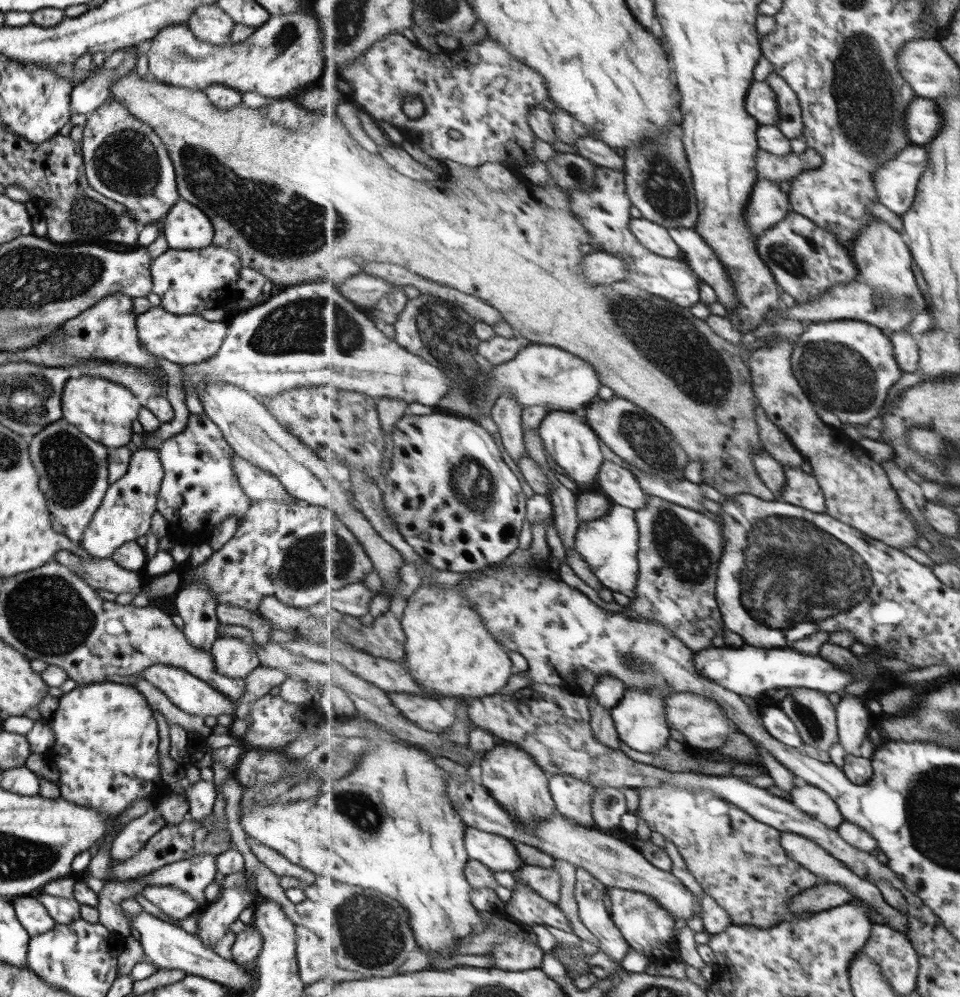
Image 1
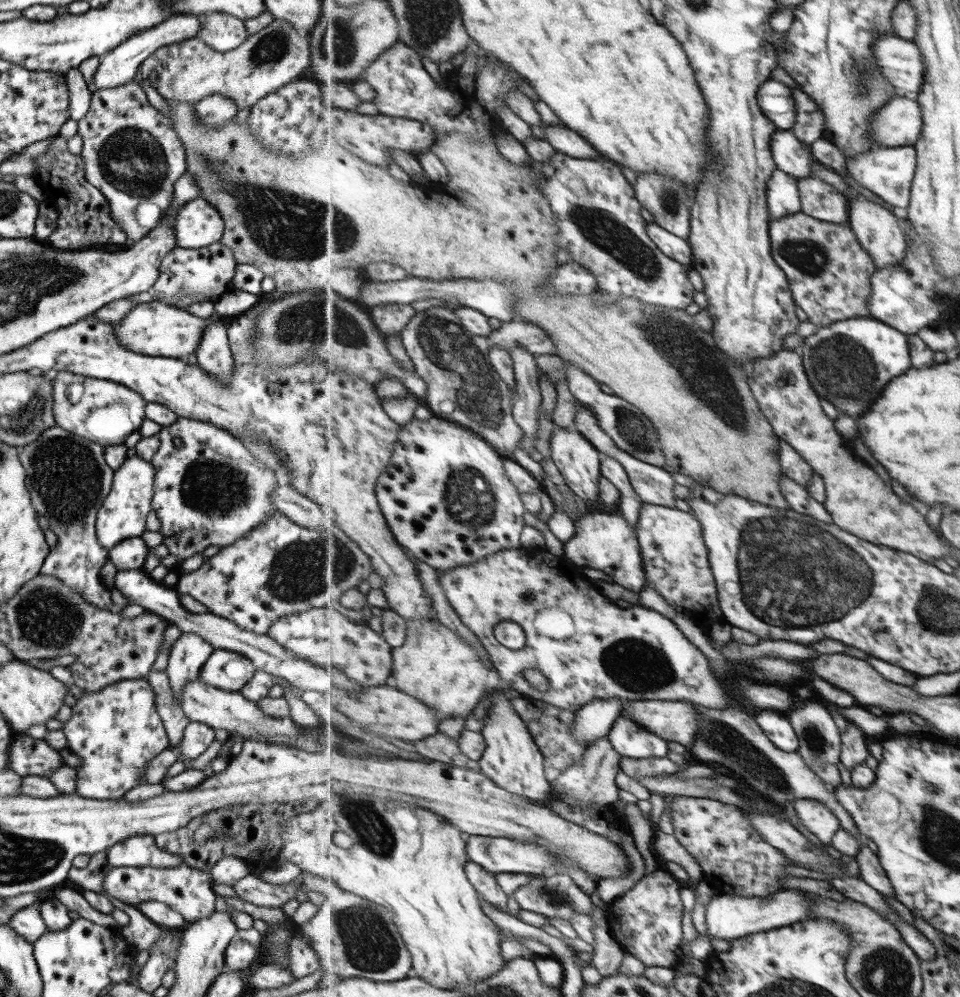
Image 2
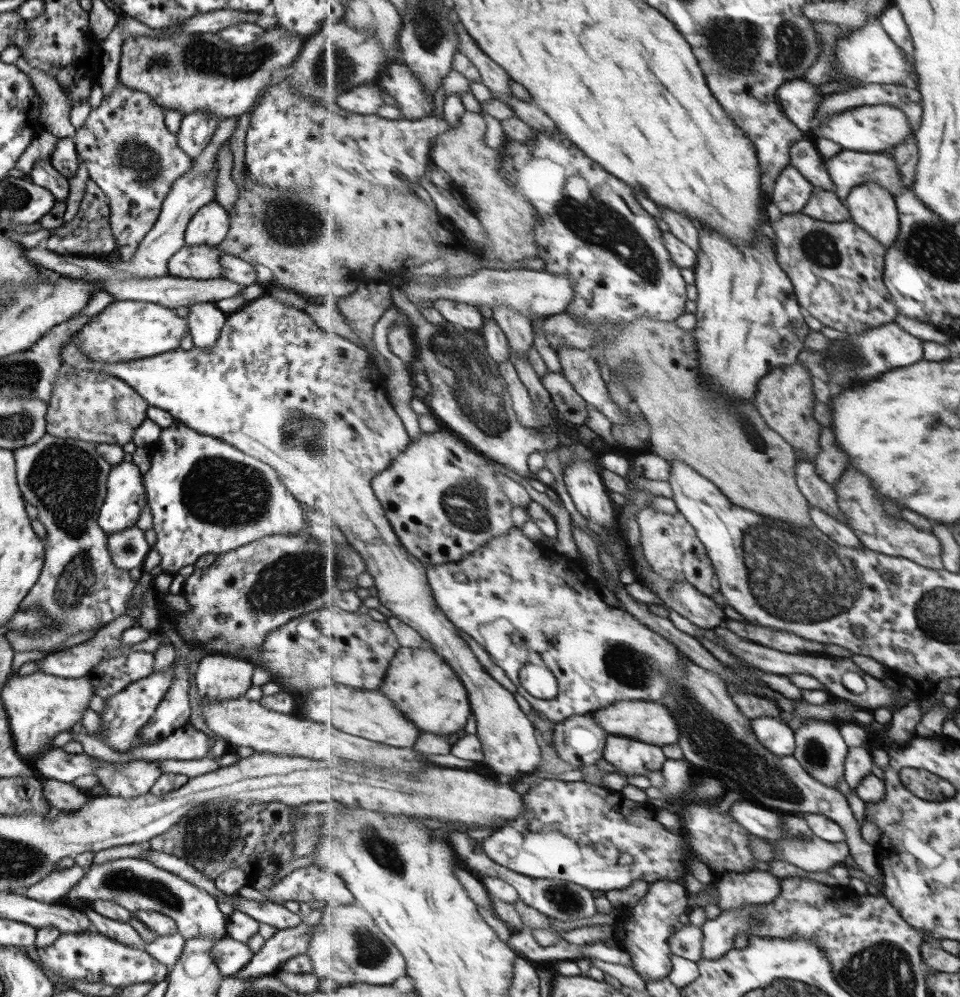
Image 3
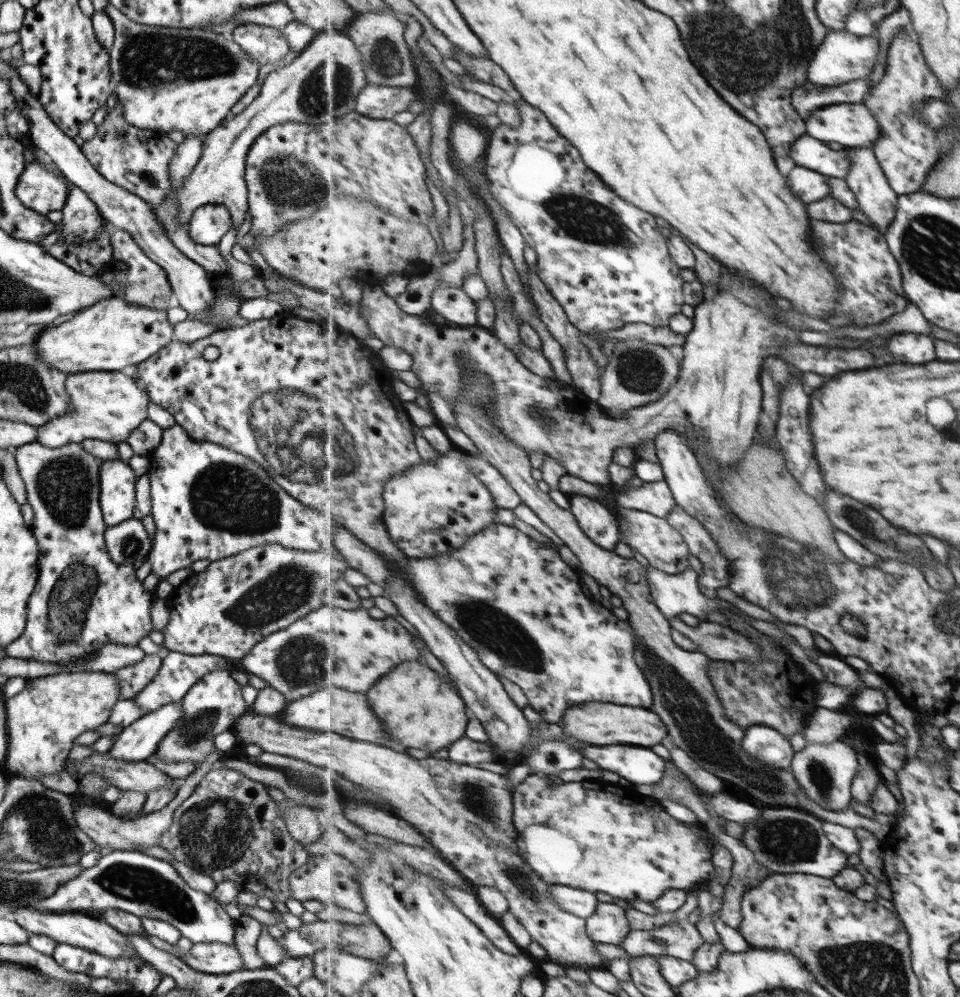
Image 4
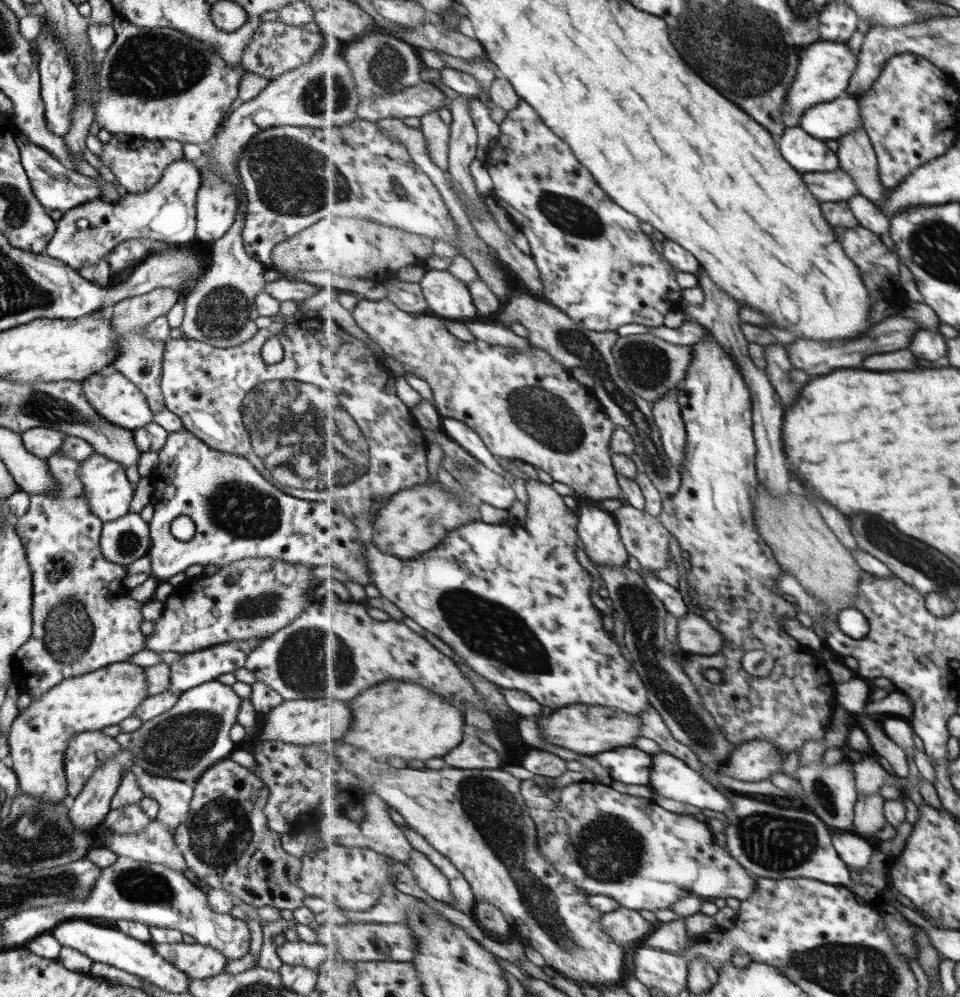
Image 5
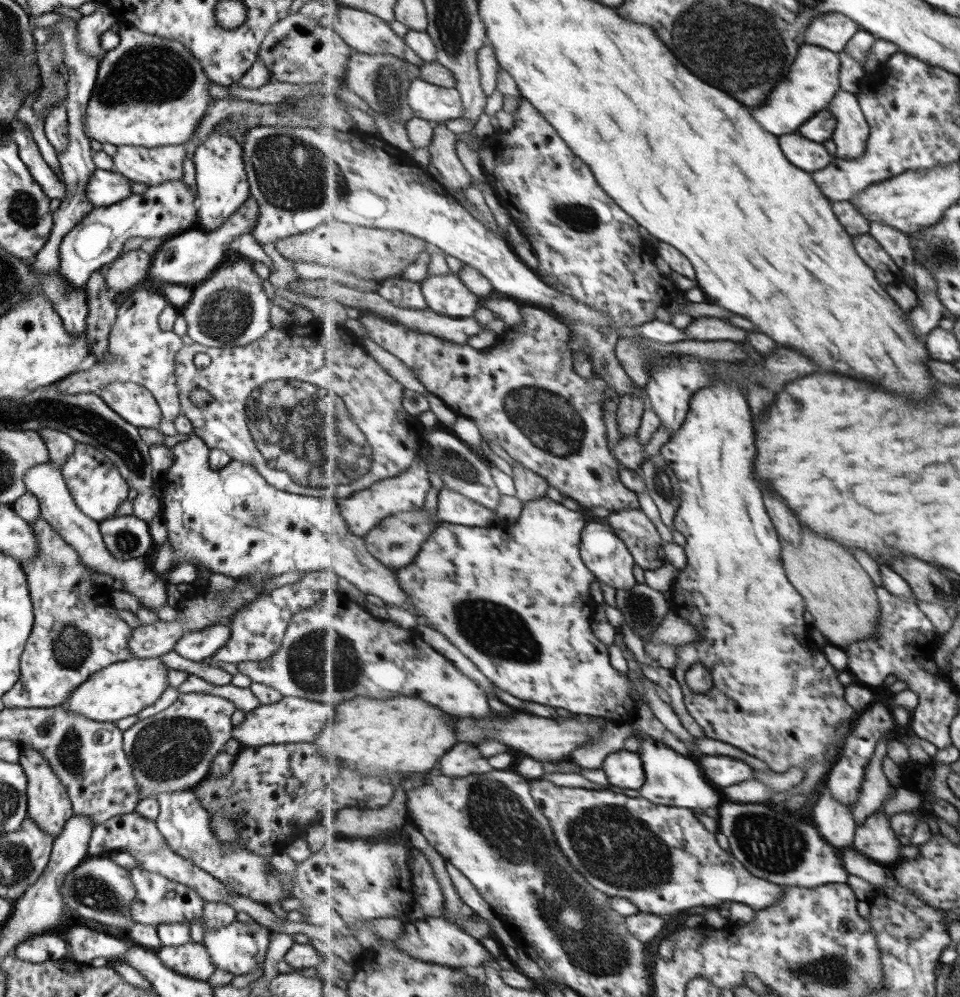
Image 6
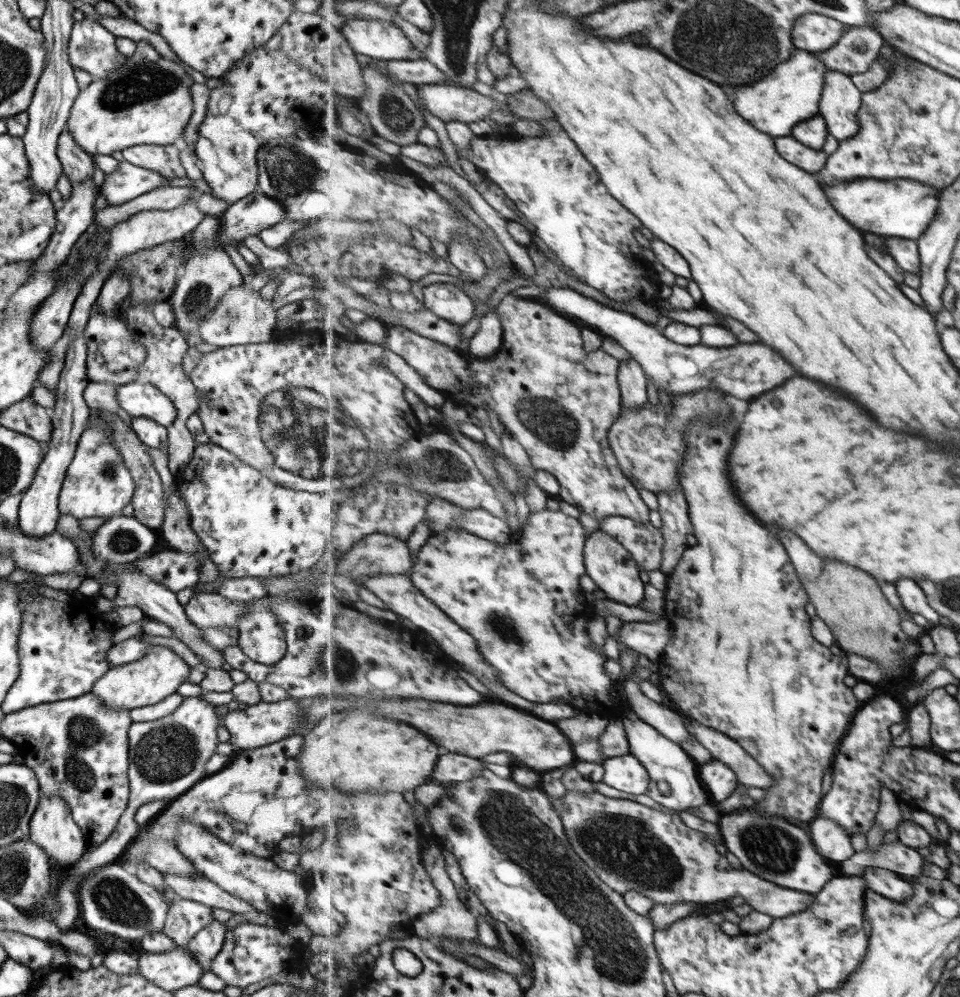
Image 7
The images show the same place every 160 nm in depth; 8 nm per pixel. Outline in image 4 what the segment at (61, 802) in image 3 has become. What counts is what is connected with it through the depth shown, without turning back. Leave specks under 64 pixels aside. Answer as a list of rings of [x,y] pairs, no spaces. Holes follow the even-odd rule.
[[[212,748],[212,751],[205,756],[204,760],[199,764],[198,769],[195,768],[184,780],[183,784],[176,790],[175,796],[159,810],[143,815],[139,819],[131,819],[126,821],[115,817],[111,811],[107,809],[99,809],[84,803],[78,795],[72,795],[72,809],[74,821],[77,823],[79,830],[82,830],[95,844],[100,848],[109,848],[116,851],[133,851],[137,848],[149,848],[149,846],[158,846],[160,836],[169,828],[172,823],[172,814],[174,810],[193,792],[201,777],[212,768],[212,764],[219,758],[220,750]]]

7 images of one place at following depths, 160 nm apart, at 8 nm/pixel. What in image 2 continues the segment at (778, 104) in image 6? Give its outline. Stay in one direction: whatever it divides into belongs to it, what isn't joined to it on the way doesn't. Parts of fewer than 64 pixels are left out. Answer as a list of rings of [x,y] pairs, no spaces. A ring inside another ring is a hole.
[[[881,35],[876,40],[874,59],[889,82],[906,95],[917,96],[924,86],[926,61],[915,40]]]

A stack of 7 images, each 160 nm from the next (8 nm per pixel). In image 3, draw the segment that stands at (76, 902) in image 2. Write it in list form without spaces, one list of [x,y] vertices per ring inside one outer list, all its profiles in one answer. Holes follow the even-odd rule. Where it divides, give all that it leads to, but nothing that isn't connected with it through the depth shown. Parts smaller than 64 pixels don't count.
[[[90,907],[81,912],[88,918],[88,921],[92,924],[92,928],[99,934],[102,934],[115,942],[124,944],[125,946],[130,946],[137,950],[146,950],[146,943],[141,940],[141,937],[137,935],[137,932],[129,923],[111,920],[106,916],[93,912]]]

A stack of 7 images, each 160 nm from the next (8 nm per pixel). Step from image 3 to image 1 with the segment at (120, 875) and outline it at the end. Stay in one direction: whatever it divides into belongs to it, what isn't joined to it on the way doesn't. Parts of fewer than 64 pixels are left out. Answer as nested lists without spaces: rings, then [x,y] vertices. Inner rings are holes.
[[[201,852],[199,855],[172,864],[165,864],[148,873],[143,873],[135,881],[141,881],[147,887],[161,884],[172,886],[186,892],[197,904],[203,908],[210,904],[203,895],[205,886],[213,881],[216,865],[213,854]]]

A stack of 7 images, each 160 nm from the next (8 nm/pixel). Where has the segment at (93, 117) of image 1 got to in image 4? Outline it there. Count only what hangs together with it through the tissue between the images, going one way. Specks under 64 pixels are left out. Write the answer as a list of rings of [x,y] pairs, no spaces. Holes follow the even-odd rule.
[[[115,104],[115,107],[107,112],[101,125],[96,126],[95,135],[89,141],[84,141],[79,150],[101,178],[141,197],[151,209],[158,207],[171,184],[169,160],[176,150],[175,142],[163,132],[137,129],[127,124],[121,112],[121,105]],[[115,229],[110,235],[109,243],[112,251],[112,261],[119,260],[126,266],[126,270],[122,273],[126,282],[124,292],[121,294],[124,301],[127,304],[137,304],[143,308],[157,308],[166,311],[174,303],[170,284],[166,279],[166,272],[147,258],[125,231]]]

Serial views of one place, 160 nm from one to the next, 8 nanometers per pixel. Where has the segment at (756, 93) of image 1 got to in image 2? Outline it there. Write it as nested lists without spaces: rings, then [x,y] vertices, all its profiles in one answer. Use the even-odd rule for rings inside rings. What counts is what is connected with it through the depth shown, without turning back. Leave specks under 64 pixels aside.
[[[771,79],[761,85],[757,100],[761,112],[777,126],[778,129],[790,131],[797,123],[797,102],[793,98],[792,88]]]

